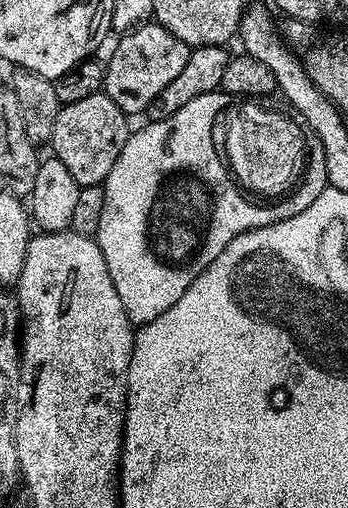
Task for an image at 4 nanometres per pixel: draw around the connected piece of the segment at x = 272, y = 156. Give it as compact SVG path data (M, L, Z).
M251 99L228 104L225 110L227 126L221 129L221 145L236 182L244 190L252 189L255 193L264 193L267 196L264 198L275 199L288 192L289 186L304 168L305 133L294 116L286 117L259 105L262 104Z

